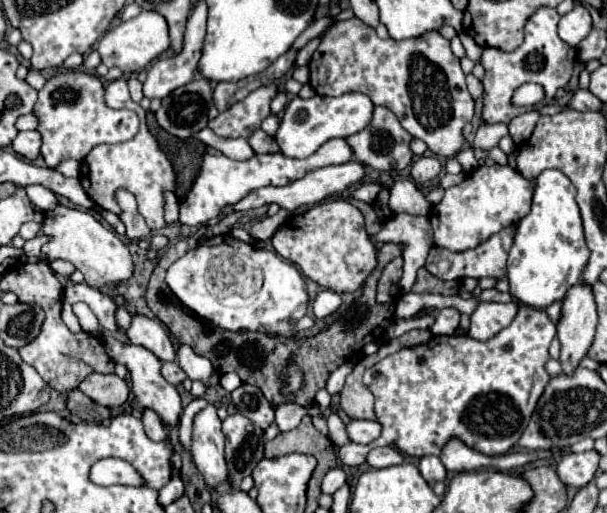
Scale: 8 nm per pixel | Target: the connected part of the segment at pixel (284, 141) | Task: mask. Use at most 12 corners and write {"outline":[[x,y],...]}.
{"outline":[[296,96],[276,138],[284,156],[306,158],[332,138],[364,130],[372,100]]}

